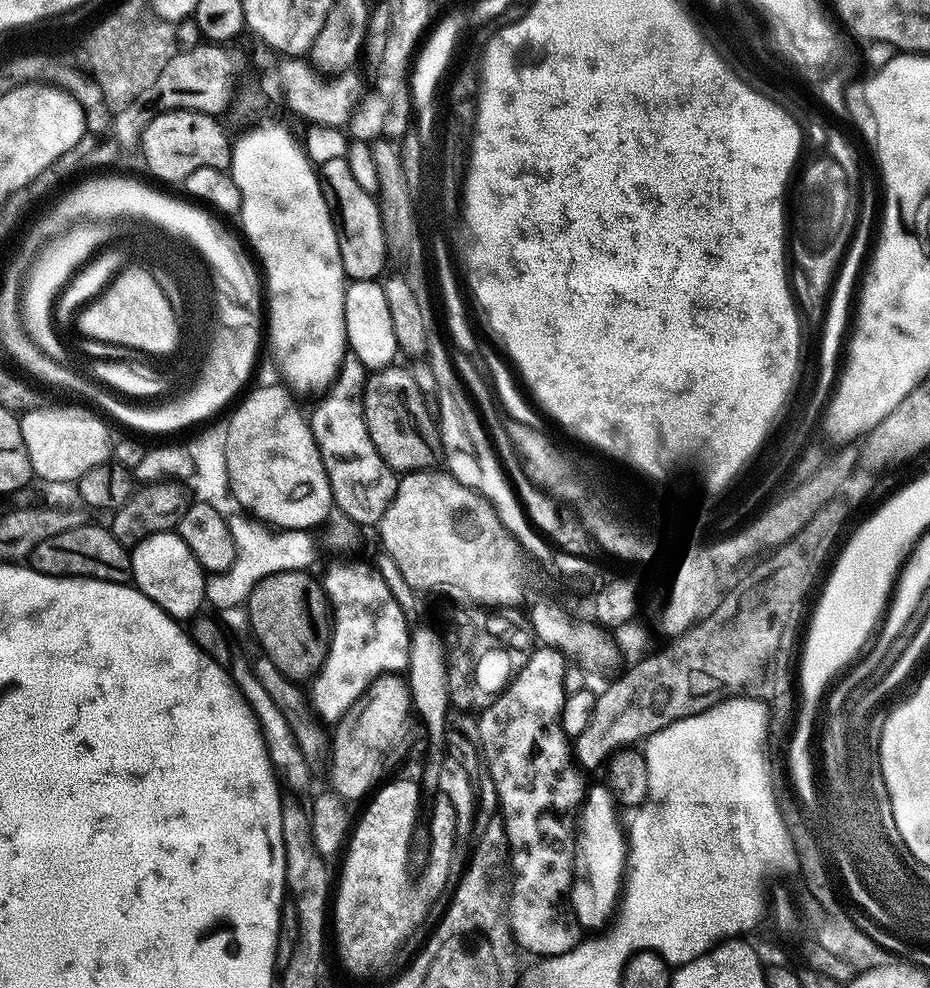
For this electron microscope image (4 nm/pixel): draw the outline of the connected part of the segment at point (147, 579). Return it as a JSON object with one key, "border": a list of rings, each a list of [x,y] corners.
{"border":[[[169,530],[150,534],[145,540],[136,543],[130,555],[132,557],[131,583],[142,594],[146,594],[150,602],[157,604],[164,613],[177,622],[191,621],[201,611],[200,604],[205,603],[206,573],[201,568],[198,558],[194,558],[190,546],[182,542],[179,531]]]}

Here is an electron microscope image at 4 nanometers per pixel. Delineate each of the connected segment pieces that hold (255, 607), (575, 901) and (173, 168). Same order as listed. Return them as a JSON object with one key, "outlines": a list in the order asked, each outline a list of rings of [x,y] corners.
{"outlines":[[[[300,571],[275,572],[262,578],[254,585],[246,601],[248,624],[252,627],[261,650],[268,655],[265,656],[267,663],[273,664],[285,676],[296,682],[300,682],[303,676],[309,677],[319,667],[326,650],[326,604],[319,585],[315,585],[306,573]]],[[[594,786],[589,790],[580,816],[578,812],[578,831],[574,836],[574,868],[578,879],[570,893],[570,908],[575,923],[584,930],[600,928],[613,919],[622,900],[626,869],[629,867],[630,844],[626,839],[626,828],[620,825],[613,791],[604,786]]],[[[194,110],[158,113],[140,136],[139,151],[144,151],[144,164],[160,180],[179,185],[199,168],[224,168],[230,160],[230,136],[224,133],[216,116]]]]}

